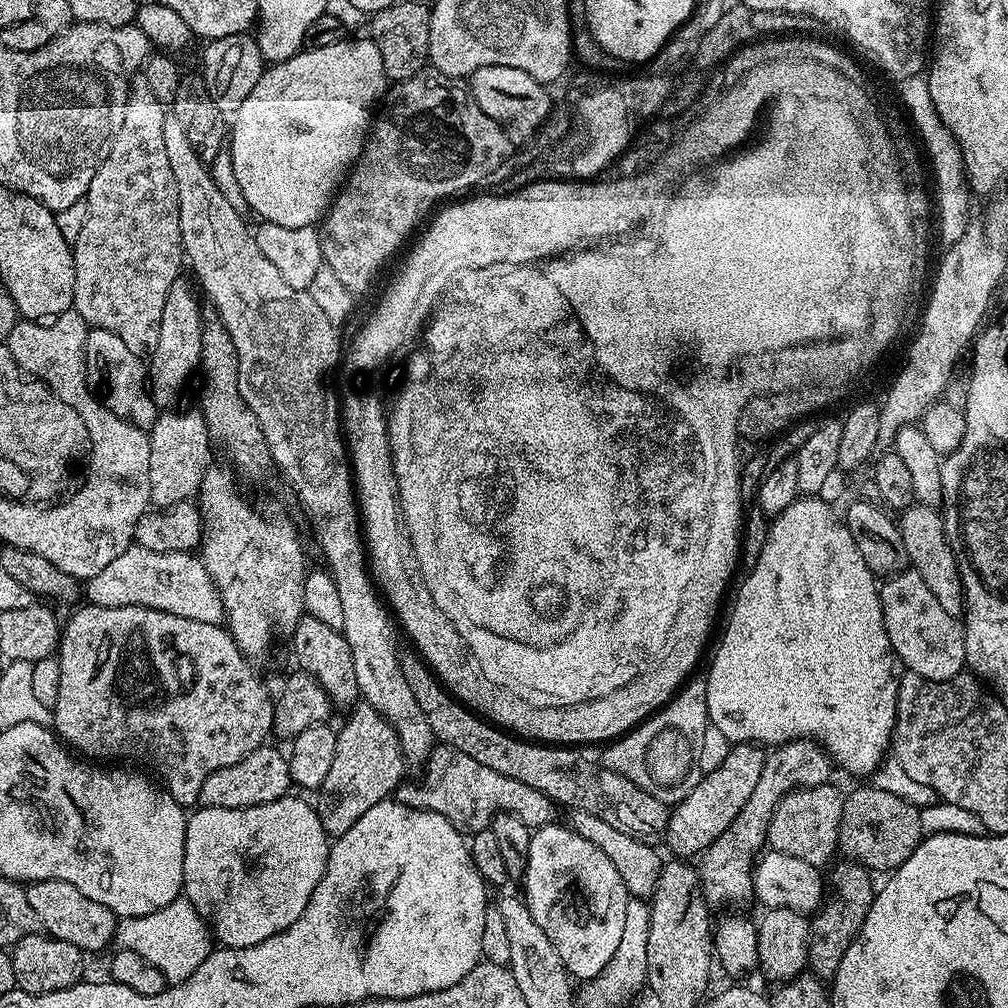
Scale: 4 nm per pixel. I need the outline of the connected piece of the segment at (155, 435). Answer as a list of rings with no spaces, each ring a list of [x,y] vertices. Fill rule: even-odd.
[[[164,410],[148,432],[150,442],[150,494],[156,508],[168,508],[183,500],[191,501],[200,491],[208,465],[213,463],[214,445],[208,439],[204,413]]]

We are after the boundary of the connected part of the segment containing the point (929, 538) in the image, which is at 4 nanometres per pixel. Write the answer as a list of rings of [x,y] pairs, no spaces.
[[[912,502],[899,513],[898,523],[909,565],[915,572],[922,574],[922,582],[930,586],[934,598],[938,598],[938,603],[945,608],[946,614],[959,617],[964,611],[964,587],[960,581],[956,556],[952,552],[948,535],[944,533],[941,513],[930,505]]]

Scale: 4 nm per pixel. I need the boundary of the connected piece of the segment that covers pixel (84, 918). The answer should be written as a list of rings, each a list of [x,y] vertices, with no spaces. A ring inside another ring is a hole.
[[[34,880],[27,885],[26,891],[34,914],[38,914],[40,927],[47,935],[62,942],[70,942],[70,946],[78,946],[85,954],[100,952],[108,943],[113,943],[118,923],[117,916],[109,908],[102,906],[102,902],[86,898],[86,894],[70,886],[70,882]]]

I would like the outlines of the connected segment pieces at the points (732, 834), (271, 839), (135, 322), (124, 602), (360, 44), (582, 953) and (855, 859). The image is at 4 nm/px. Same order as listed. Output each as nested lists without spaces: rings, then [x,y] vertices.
[[[811,738],[791,740],[773,747],[767,753],[754,794],[750,795],[746,806],[742,806],[738,818],[734,818],[729,828],[703,853],[704,865],[699,865],[698,871],[709,905],[736,904],[739,900],[753,899],[752,870],[765,847],[770,818],[775,814],[780,801],[793,788],[813,788],[829,783],[833,779],[832,768],[834,761],[823,744]]]
[[[289,794],[274,802],[266,802],[249,808],[205,808],[200,806],[196,810],[197,812],[193,816],[191,813],[187,817],[188,825],[184,839],[184,887],[182,892],[183,895],[188,897],[188,901],[195,906],[196,912],[203,916],[210,925],[215,939],[225,948],[249,948],[258,942],[266,942],[266,938],[286,930],[286,926],[293,924],[302,914],[302,910],[306,910],[306,902],[310,902],[310,894],[314,894],[314,886],[318,886],[318,882],[326,870],[330,837],[328,831],[322,826],[315,807],[309,801],[307,804],[302,797]]]
[[[142,74],[133,76],[128,90],[126,114],[122,118],[122,130],[118,130],[118,134],[114,138],[114,146],[110,146],[110,154],[106,154],[102,166],[98,166],[98,170],[90,182],[86,197],[88,203],[86,222],[83,223],[82,232],[78,234],[78,238],[72,244],[72,257],[74,258],[72,308],[89,326],[110,330],[110,334],[118,334],[118,338],[122,338],[122,342],[126,342],[126,346],[130,346],[130,350],[134,350],[134,354],[145,358],[152,355],[154,346],[158,346],[158,326],[162,326],[162,306],[166,303],[166,294],[170,294],[172,283],[181,279],[180,267],[185,267],[186,264],[182,234],[178,226],[178,186],[174,186],[174,174],[171,172],[170,162],[166,158],[166,142],[162,142],[162,126],[164,125],[165,115],[165,105],[160,104],[158,98],[154,98],[146,78]]]
[[[135,542],[122,550],[122,554],[118,554],[110,566],[86,581],[82,596],[88,604],[103,608],[142,606],[162,610],[166,614],[178,614],[178,618],[190,618],[194,622],[220,624],[224,620],[220,591],[214,586],[210,574],[206,574],[206,566],[199,555],[146,550]]]
[[[345,38],[334,42],[333,45],[322,46],[321,48],[308,46],[280,64],[265,67],[262,78],[258,78],[258,86],[254,86],[254,90],[250,90],[250,94],[246,94],[246,102],[242,102],[242,106],[238,106],[231,117],[230,143],[226,148],[234,162],[234,178],[238,178],[242,198],[246,198],[249,209],[253,213],[256,211],[261,216],[259,218],[261,221],[278,226],[319,225],[328,209],[332,207],[332,201],[336,193],[340,191],[352,165],[360,157],[360,152],[364,148],[364,141],[368,139],[368,133],[374,123],[374,113],[383,101],[389,84],[388,75],[382,66],[382,54],[378,54],[378,46],[370,38],[364,38],[364,40]]]
[[[560,822],[544,824],[530,838],[522,887],[524,905],[554,942],[569,976],[580,982],[593,980],[614,958],[626,922],[630,895],[614,863],[571,827],[563,828]]]
[[[856,788],[845,795],[842,806],[842,822],[840,823],[840,843],[838,845],[841,853],[845,852],[847,859],[854,864],[871,870],[873,873],[891,873],[900,868],[910,854],[919,846],[924,831],[920,821],[920,808],[912,805],[910,801],[903,800],[896,792],[887,792],[884,788]]]

